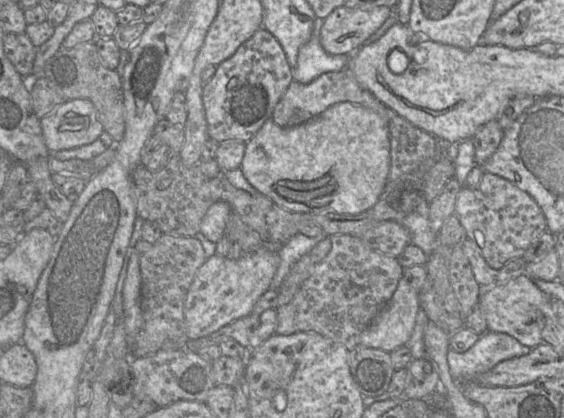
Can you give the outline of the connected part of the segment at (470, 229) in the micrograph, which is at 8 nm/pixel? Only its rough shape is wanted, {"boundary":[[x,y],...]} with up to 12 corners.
{"boundary":[[487,172],[454,214],[487,264],[522,258],[546,232],[534,199]]}

